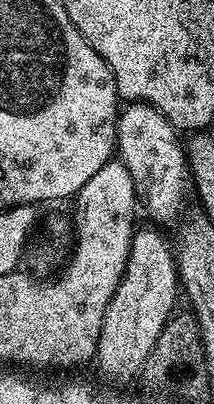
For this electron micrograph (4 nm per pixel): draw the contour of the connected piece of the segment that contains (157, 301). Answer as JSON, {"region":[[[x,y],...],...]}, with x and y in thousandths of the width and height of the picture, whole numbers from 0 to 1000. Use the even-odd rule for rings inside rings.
{"region":[[[734,564],[631,574],[607,597],[598,653],[505,760],[467,809],[449,896],[533,943],[570,943],[650,921],[692,889],[729,839],[818,772],[813,743],[841,735],[841,693],[818,619]]]}

